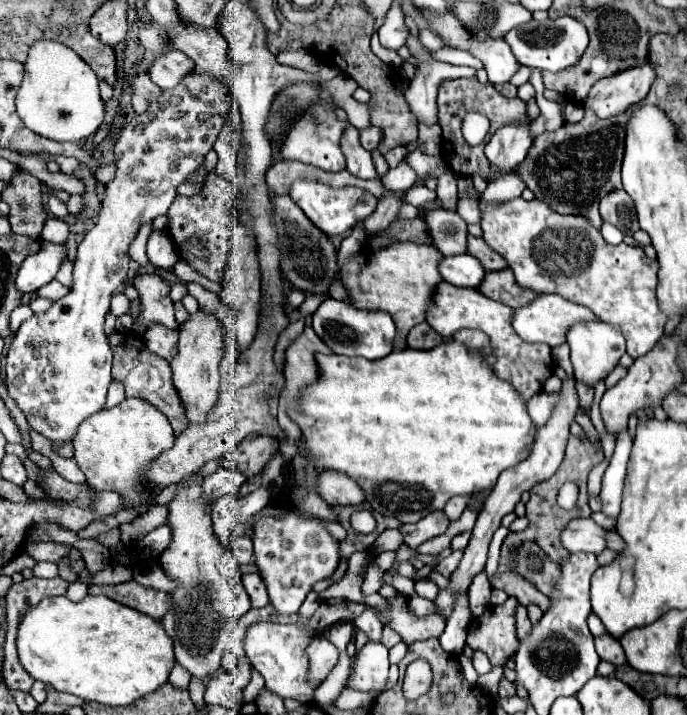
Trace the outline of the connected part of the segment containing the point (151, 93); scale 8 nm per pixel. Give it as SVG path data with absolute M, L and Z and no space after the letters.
M146 73L144 75L138 75L134 79L132 89L134 89L134 93L132 93L132 107L134 107L136 113L142 113L148 107L148 103L156 95L160 95L160 91L162 91L156 83L152 83L152 79Z

